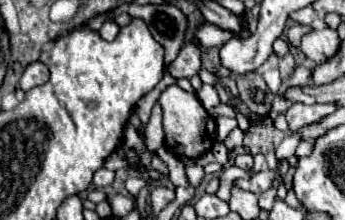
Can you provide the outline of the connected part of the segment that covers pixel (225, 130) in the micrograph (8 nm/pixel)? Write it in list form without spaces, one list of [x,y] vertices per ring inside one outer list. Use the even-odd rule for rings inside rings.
[[[221,116],[216,119],[216,141],[224,141],[225,137],[238,126],[236,118]]]

